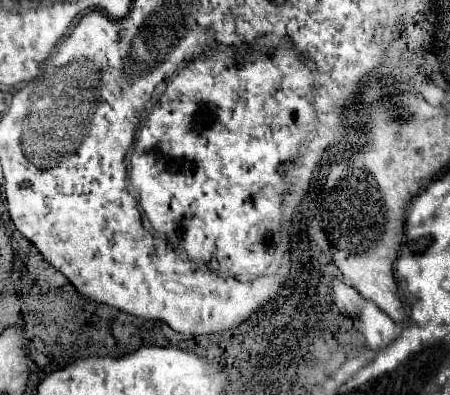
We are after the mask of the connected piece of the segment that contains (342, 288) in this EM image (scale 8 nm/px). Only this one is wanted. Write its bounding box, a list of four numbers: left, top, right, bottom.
[331,279,363,315]

